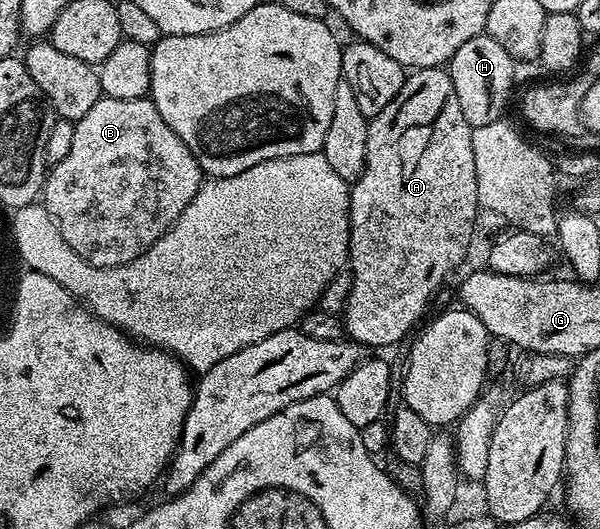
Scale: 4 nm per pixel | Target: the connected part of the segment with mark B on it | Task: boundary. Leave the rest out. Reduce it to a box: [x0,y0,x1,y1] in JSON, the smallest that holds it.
[40,96,204,268]

